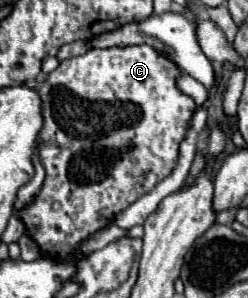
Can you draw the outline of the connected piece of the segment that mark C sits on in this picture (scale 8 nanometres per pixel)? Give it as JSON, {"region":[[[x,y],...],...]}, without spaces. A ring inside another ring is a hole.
{"region":[[[129,45],[89,49],[79,57],[59,63],[39,85],[43,99],[45,127],[41,131],[39,157],[47,171],[37,199],[17,213],[41,251],[51,257],[69,257],[95,231],[109,225],[115,213],[127,209],[141,195],[149,193],[177,165],[179,143],[189,129],[195,103],[175,85],[179,67],[157,55],[153,47]]]}

